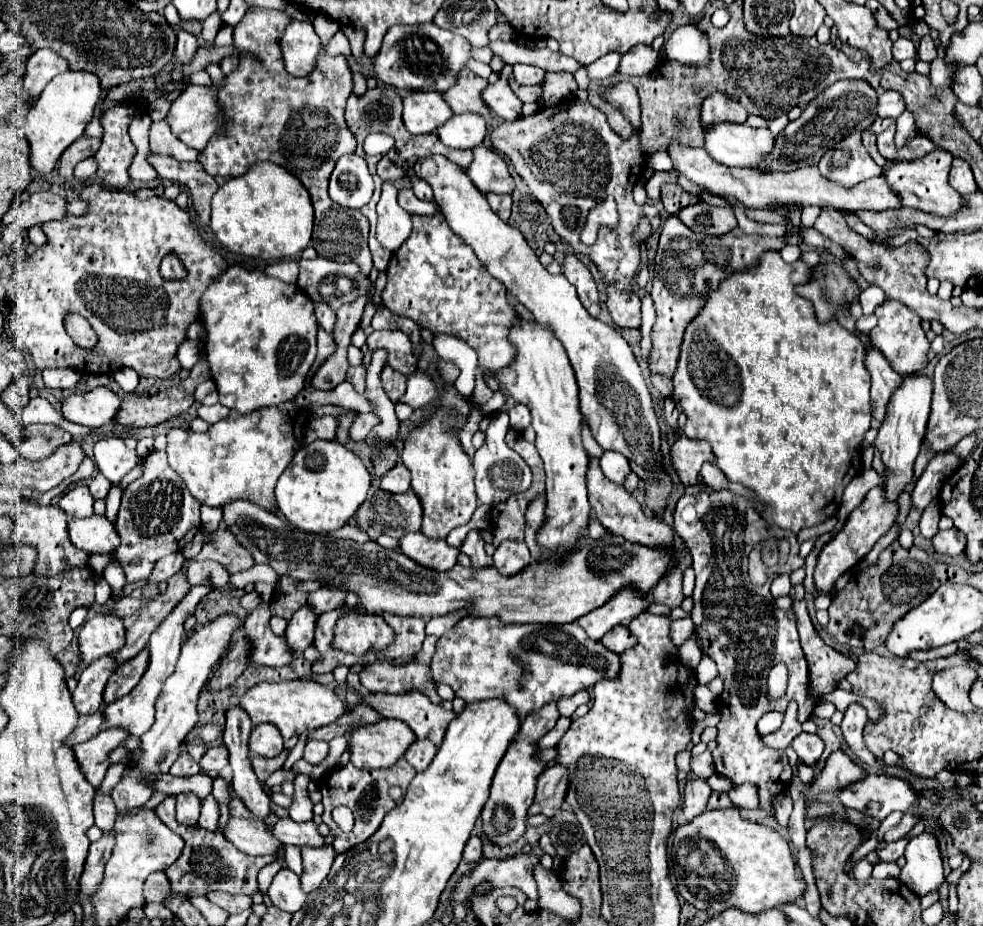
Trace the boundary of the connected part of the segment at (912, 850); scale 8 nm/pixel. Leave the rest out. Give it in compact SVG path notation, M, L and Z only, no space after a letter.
M923 831L909 839L905 847L905 867L899 879L919 897L935 891L945 881L943 857L935 833Z

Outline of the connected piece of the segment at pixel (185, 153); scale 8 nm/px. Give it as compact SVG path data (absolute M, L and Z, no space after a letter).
M157 121L151 125L149 143L151 143L151 151L159 153L159 155L169 155L179 161L197 161L199 159L199 151L195 151L195 149L187 147L183 141L179 141L171 133L167 121Z

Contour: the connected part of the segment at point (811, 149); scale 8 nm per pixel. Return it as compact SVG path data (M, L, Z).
M843 79L835 85L829 85L815 101L811 101L799 119L791 121L781 135L777 135L775 149L765 163L765 169L771 171L795 171L805 165L817 165L823 153L839 143L843 137L851 133L861 133L873 125L877 105L877 91L867 85L867 81Z

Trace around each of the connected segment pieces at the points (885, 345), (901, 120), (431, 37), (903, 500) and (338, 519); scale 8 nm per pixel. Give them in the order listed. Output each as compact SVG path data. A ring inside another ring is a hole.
M885 301L875 311L875 315L879 323L875 325L875 329L871 329L869 337L871 337L871 343L885 355L891 369L897 371L899 375L911 375L911 373L919 373L921 369L925 369L925 365L929 363L927 353L931 349L931 343L925 337L921 319L915 313L911 313L901 301Z
M907 109L905 113L901 113L901 115L897 117L895 147L897 147L897 149L901 149L903 145L907 145L907 141L909 141L909 139L915 139L915 137L919 137L919 135L923 135L923 133L921 133L921 131L919 131L919 127L915 125L915 115Z
M433 23L395 25L387 31L383 47L375 59L375 77L395 89L447 91L471 59L471 43L457 33L439 29Z
M907 491L901 493L901 495L897 497L897 503L899 503L899 515L897 515L895 525L897 525L899 531L901 531L901 527L903 527L905 519L907 519L907 515L909 515L909 511L911 511L911 497L909 497L909 493L907 493Z
M313 441L301 447L277 481L275 499L285 519L311 533L331 533L355 515L367 499L371 475L365 463L339 441Z

